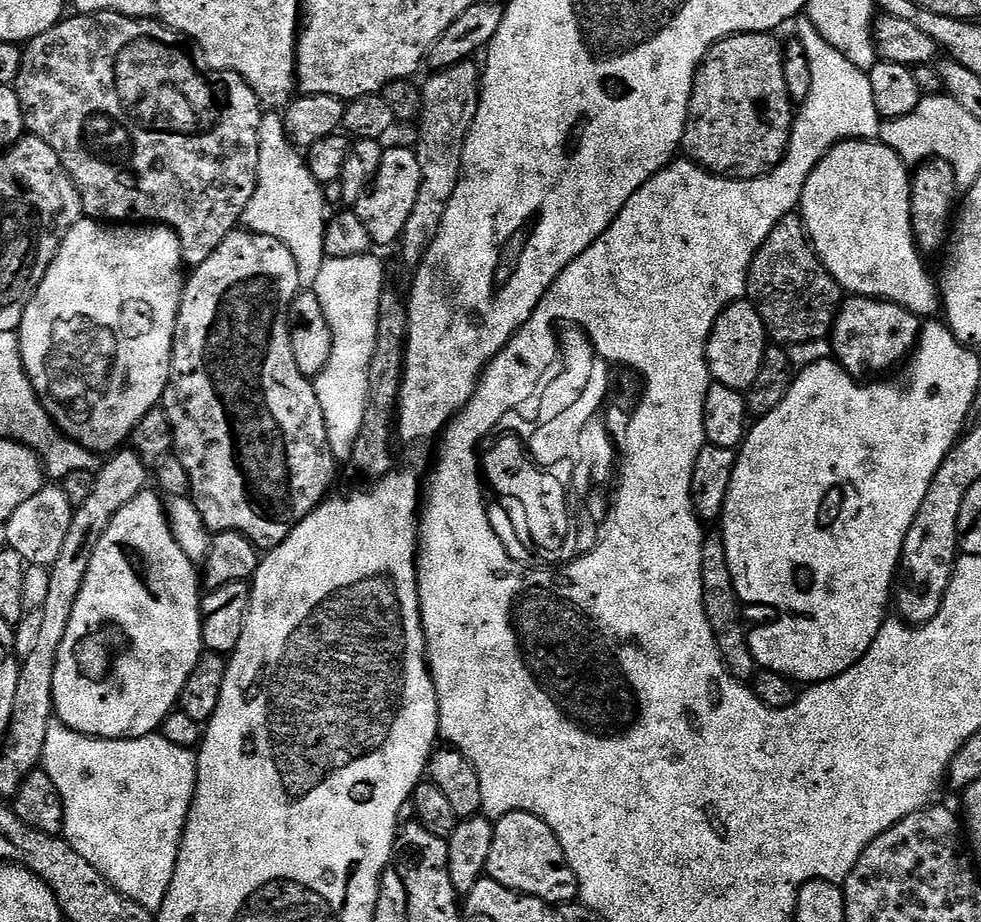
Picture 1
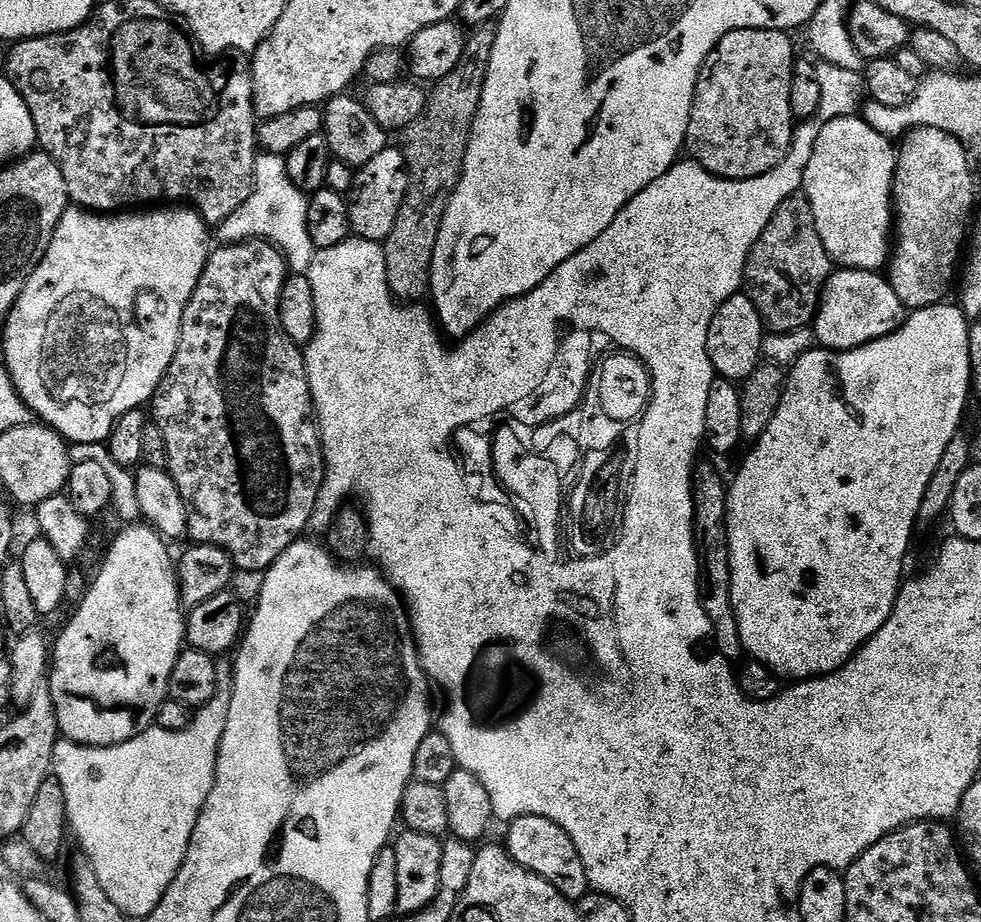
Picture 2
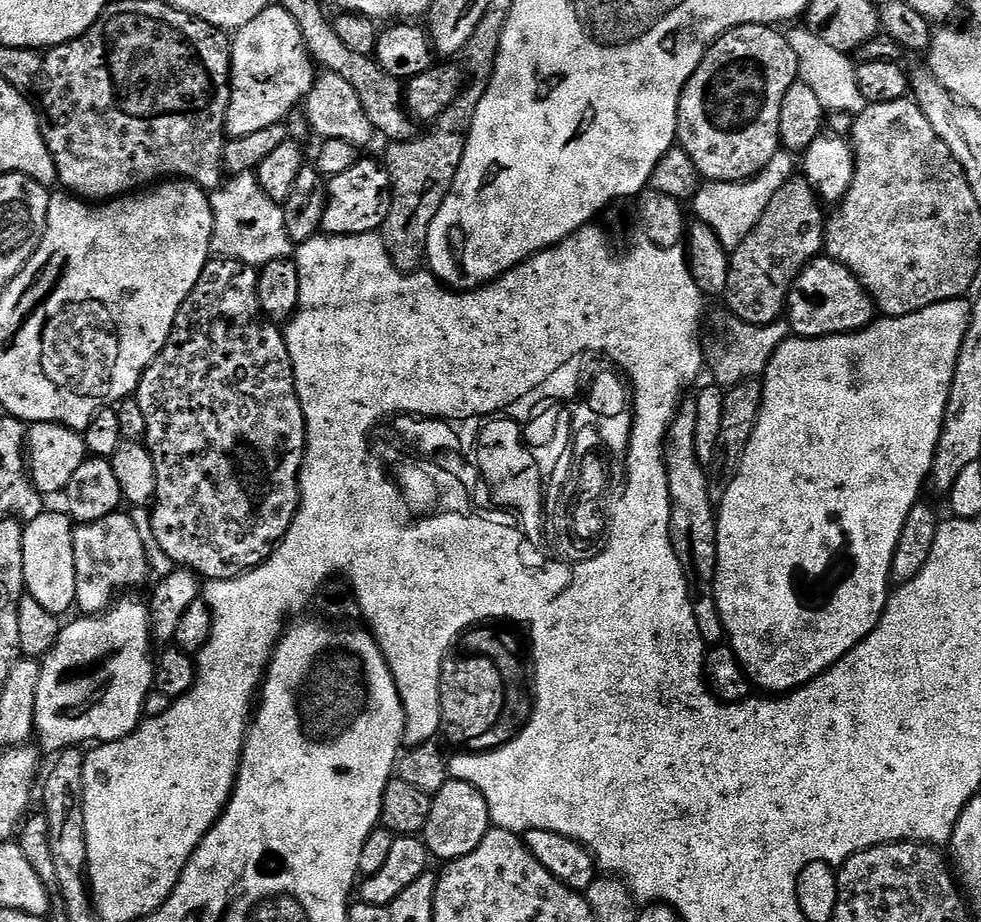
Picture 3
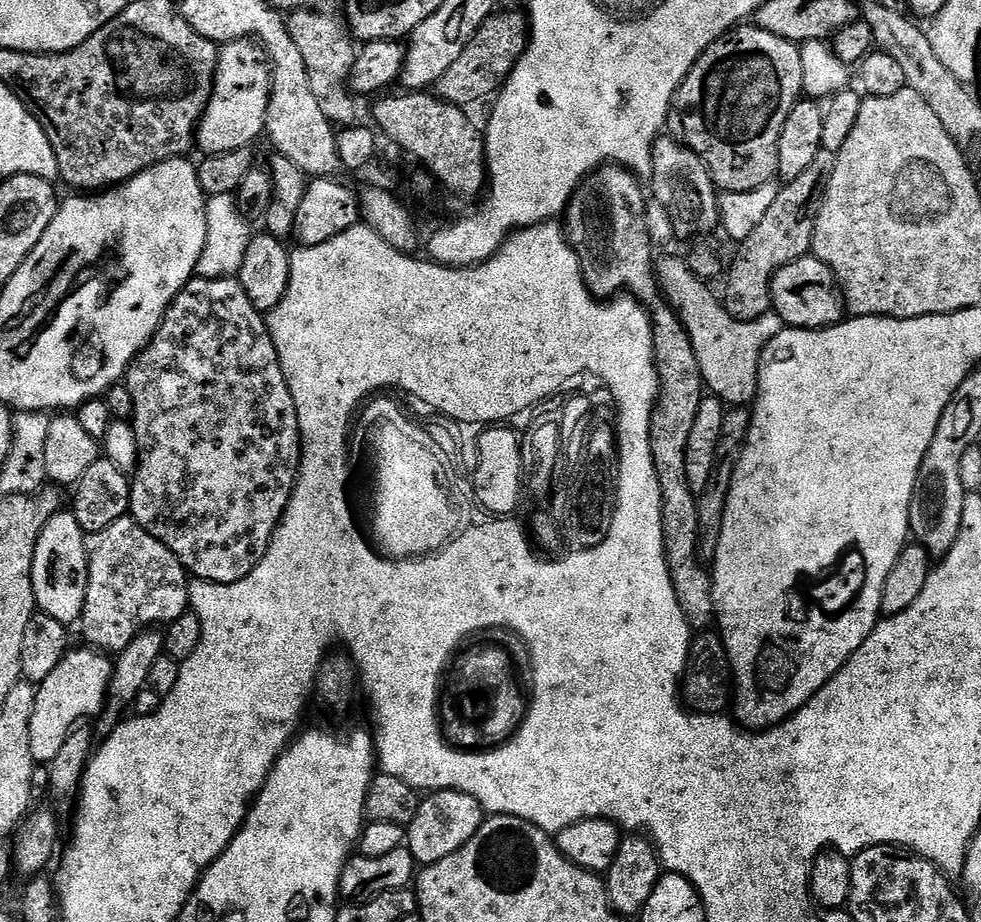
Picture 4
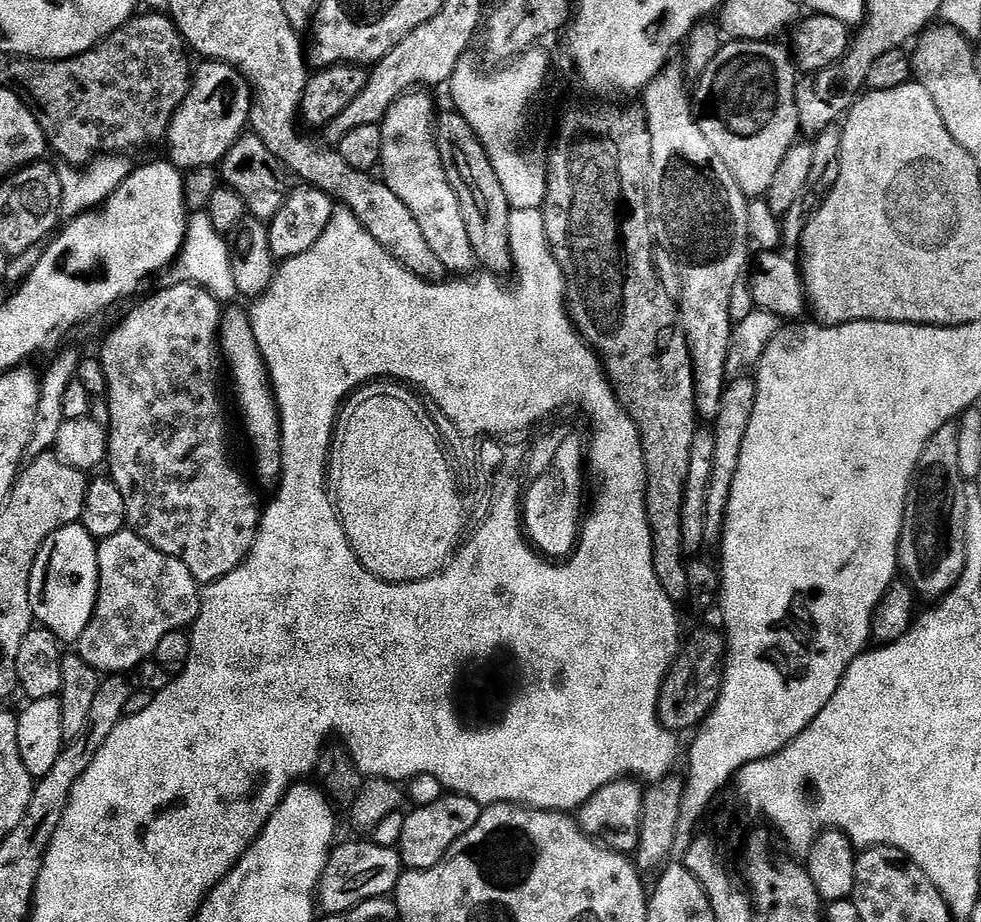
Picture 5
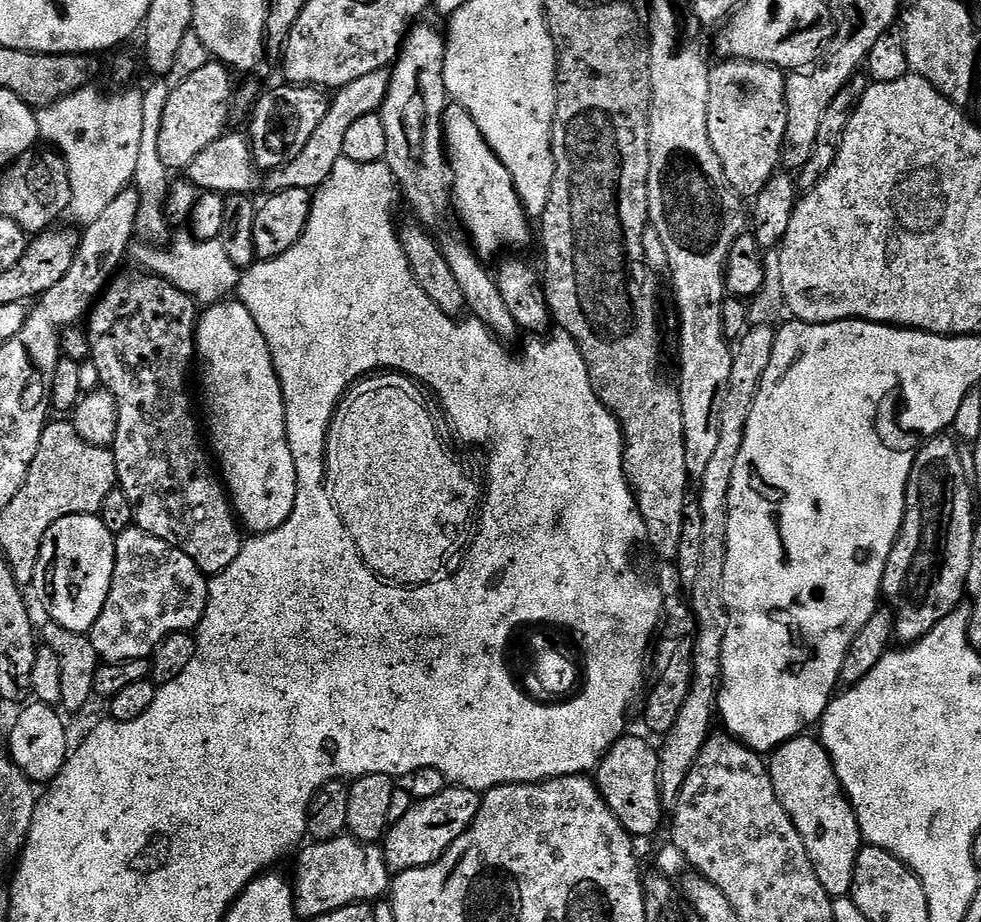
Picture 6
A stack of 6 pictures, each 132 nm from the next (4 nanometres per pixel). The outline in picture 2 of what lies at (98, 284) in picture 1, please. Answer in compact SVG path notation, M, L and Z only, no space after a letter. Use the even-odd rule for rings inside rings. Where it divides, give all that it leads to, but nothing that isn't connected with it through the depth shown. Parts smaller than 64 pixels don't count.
M70 206L62 214L62 218L58 222L58 226L54 230L52 240L48 244L48 249L44 251L42 262L36 268L32 269L32 273L28 275L28 281L24 283L24 289L20 291L20 297L16 300L16 305L12 308L12 313L8 315L4 328L4 356L2 356L3 363L8 366L8 375L12 377L12 382L16 386L17 392L20 393L20 399L28 405L33 413L36 412L41 416L39 419L43 421L47 427L53 428L56 432L64 437L65 441L76 444L100 444L103 445L108 437L112 435L112 427L118 422L118 418L122 414L126 414L135 408L144 408L145 405L151 401L155 396L158 386L162 382L162 378L166 374L166 370L170 366L170 362L176 353L176 347L180 341L180 327L182 326L182 314L186 310L186 306L190 302L190 298L194 294L196 287L200 285L200 275L204 273L204 267L208 264L210 255L210 247L208 248L208 232L210 232L209 225L205 224L203 216L199 212L193 210L188 206L168 206L165 212L156 212L160 210L128 210L123 214L97 214L89 212L79 206Z

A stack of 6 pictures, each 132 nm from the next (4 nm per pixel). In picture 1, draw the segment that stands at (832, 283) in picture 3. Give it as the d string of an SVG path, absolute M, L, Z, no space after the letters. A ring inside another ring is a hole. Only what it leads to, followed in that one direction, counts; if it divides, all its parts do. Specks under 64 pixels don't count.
M849 295L841 303L840 312L830 333L832 342L832 354L836 363L848 370L851 376L857 378L880 378L887 368L895 364L903 365L906 357L915 349L916 341L920 339L922 327L921 317L914 315L897 304L891 304L888 300L876 300L873 296Z

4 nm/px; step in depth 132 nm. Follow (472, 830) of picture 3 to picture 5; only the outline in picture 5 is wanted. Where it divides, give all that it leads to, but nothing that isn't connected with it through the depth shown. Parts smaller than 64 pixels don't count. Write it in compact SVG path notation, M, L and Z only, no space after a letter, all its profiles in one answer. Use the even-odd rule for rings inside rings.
M444 794L433 805L413 807L406 815L398 845L401 865L408 870L423 870L442 862L452 843L478 822L481 811L482 805L476 800L455 794Z

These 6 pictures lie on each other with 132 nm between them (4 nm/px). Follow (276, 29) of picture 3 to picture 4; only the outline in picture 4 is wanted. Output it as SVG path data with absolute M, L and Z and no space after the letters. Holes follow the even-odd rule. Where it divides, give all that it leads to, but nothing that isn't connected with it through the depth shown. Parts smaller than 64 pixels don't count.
M252 38L231 40L229 44L221 44L216 58L216 77L212 83L212 93L208 99L206 110L196 128L194 141L197 149L201 148L204 156L226 154L226 150L238 150L255 145L255 140L265 135L266 110L272 93L272 65L264 45Z

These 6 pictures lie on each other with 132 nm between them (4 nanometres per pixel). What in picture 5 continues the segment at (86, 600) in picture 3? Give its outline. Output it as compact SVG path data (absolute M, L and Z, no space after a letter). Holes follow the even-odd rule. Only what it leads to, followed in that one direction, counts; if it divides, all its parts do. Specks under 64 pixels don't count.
M123 530L101 539L98 545L100 586L93 616L78 641L80 656L90 667L97 668L100 674L128 674L131 668L139 669L145 661L155 657L158 642L162 642L166 634L187 629L196 623L202 588L183 562L162 554L155 546L147 544L137 532Z

